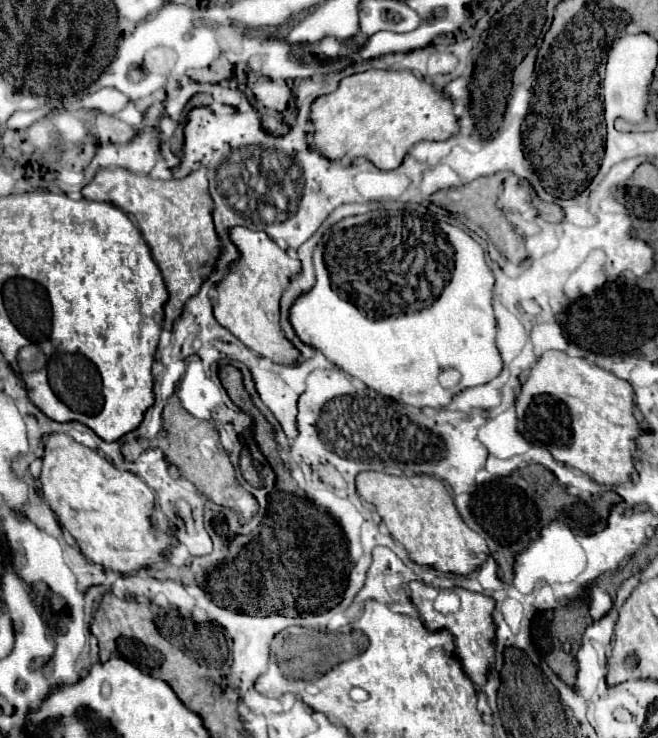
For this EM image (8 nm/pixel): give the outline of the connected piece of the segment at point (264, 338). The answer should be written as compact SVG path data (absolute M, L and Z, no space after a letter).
M231 227L229 237L237 247L239 257L229 265L229 273L217 285L217 305L213 307L215 319L257 355L279 365L295 363L297 349L283 337L279 327L279 297L291 275L299 273L299 259L289 257L265 231Z

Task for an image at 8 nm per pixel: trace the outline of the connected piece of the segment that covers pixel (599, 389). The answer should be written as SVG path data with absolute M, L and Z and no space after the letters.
M545 351L539 357L539 361L535 363L535 367L531 369L531 373L527 375L525 383L521 385L521 393L517 397L517 405L515 407L517 407L517 419L519 419L519 433L529 443L533 443L537 447L545 447L557 461L583 471L585 475L589 475L591 479L595 479L597 483L603 483L603 485L621 485L621 483L627 483L631 479L631 473L635 469L633 467L633 455L631 455L631 451L635 449L635 437L641 433L641 429L639 429L637 419L633 417L633 391L631 391L631 385L627 381L623 381L623 379L615 377L613 373L609 373L609 371L605 371L605 369L589 363L589 361L585 361L583 357L571 357L571 355L563 353L563 351Z

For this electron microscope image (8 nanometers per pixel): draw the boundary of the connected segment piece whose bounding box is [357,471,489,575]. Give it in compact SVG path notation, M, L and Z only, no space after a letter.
M363 471L357 475L357 493L367 503L375 505L391 537L399 541L419 565L431 565L443 573L469 575L489 557L485 539L463 523L449 491L433 475L395 477L377 471Z

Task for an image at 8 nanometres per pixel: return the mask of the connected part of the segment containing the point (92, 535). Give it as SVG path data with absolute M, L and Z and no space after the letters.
M51 433L45 441L39 483L41 483L43 501L57 515L59 525L71 533L81 553L93 563L99 563L105 569L119 573L137 573L143 567L165 561L163 549L169 545L169 537L167 533L151 525L149 517L153 509L153 493L137 475L129 471L117 471L109 461L99 457L93 449L87 449L85 445L77 443L65 433Z

